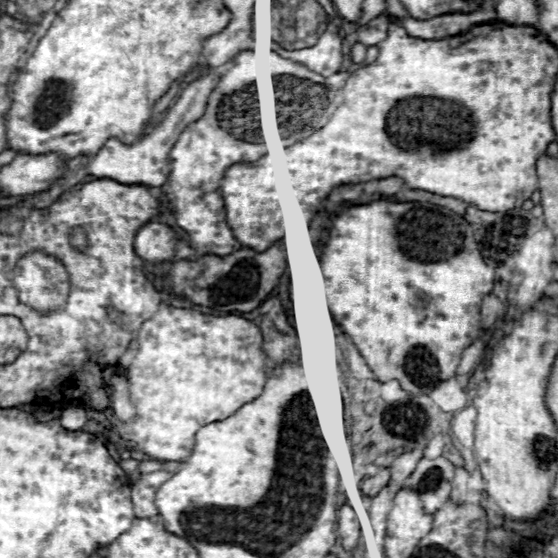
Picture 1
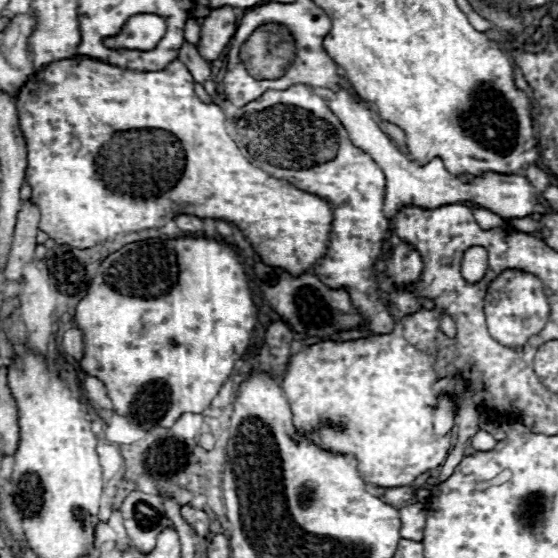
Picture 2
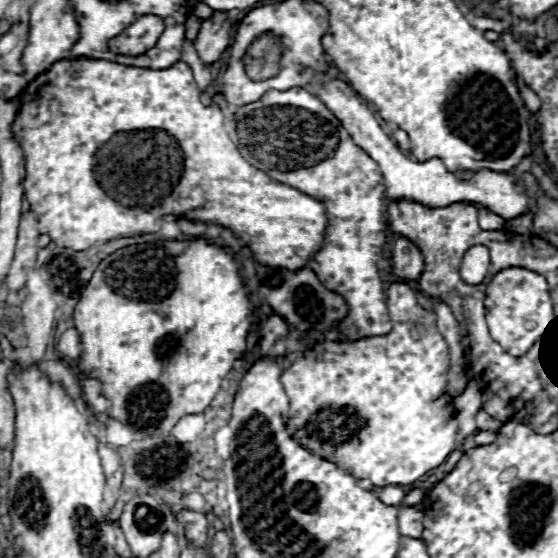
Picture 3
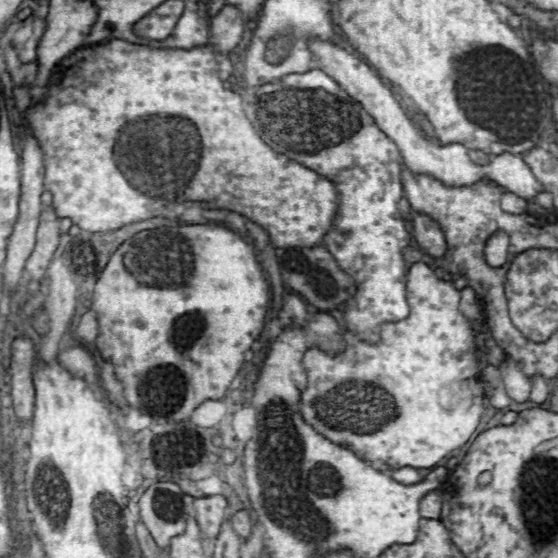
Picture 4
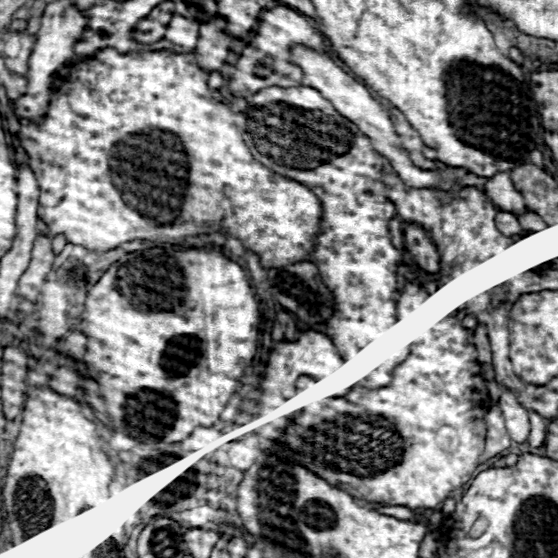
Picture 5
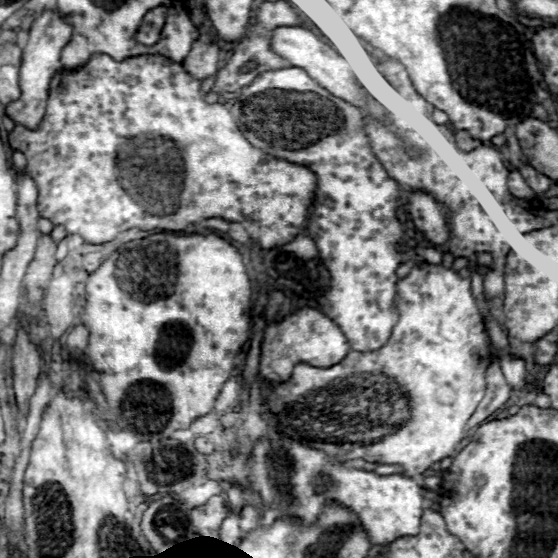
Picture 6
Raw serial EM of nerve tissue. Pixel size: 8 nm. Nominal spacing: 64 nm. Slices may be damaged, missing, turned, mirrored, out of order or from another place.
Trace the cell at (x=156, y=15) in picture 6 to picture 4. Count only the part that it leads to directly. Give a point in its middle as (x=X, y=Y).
(x=158, y=25)

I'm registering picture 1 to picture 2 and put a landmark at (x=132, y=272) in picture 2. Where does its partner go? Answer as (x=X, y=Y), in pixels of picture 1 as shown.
(x=443, y=239)

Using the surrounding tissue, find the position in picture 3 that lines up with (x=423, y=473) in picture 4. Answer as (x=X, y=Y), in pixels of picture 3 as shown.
(x=403, y=490)

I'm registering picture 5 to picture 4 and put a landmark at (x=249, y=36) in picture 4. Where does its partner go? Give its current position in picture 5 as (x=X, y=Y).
(x=241, y=45)

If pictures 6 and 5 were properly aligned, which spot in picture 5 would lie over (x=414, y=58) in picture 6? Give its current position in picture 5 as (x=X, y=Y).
(x=412, y=99)

